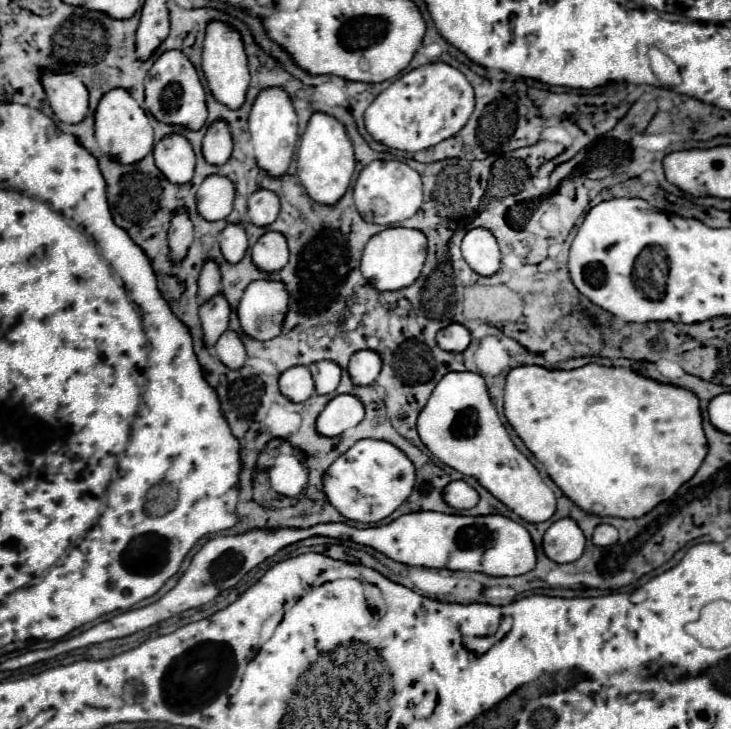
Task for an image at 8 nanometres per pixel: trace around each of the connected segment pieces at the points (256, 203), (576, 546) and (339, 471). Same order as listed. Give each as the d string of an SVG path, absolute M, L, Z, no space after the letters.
M259 189L247 199L247 217L257 227L271 225L279 215L279 197L273 191Z
M573 519L555 521L543 535L543 551L555 563L571 563L581 557L585 535Z
M361 439L325 471L323 493L345 519L377 523L389 517L411 495L413 483L415 467L395 445L377 439Z

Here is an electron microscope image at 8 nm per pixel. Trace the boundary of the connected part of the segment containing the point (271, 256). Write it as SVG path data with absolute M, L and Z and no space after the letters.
M265 233L253 247L251 247L251 261L257 269L265 273L275 273L287 265L289 249L287 241L281 233Z

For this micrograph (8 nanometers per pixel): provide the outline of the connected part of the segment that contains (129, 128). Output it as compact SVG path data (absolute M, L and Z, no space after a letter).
M113 89L103 95L95 111L95 139L99 149L109 157L115 157L121 165L131 165L141 161L153 149L153 129L145 111L125 89Z

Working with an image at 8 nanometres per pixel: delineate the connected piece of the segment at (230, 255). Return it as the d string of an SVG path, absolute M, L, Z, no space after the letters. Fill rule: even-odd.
M227 225L221 233L221 241L219 241L221 253L225 257L227 263L239 263L245 253L247 253L247 233L239 227L239 225Z

